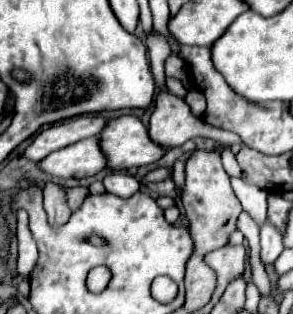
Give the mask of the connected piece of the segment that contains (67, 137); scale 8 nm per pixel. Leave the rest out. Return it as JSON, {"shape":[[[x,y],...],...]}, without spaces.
{"shape":[[[82,114],[82,116],[68,118],[64,122],[56,122],[56,126],[44,128],[34,136],[34,142],[26,148],[24,156],[34,162],[40,162],[48,154],[64,146],[70,146],[84,138],[98,136],[106,124],[108,124],[108,118],[98,114]]]}

